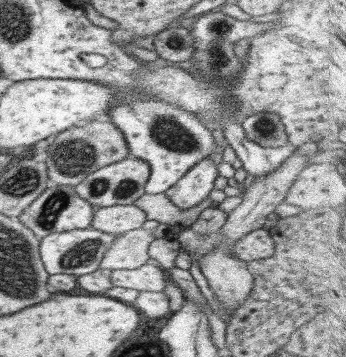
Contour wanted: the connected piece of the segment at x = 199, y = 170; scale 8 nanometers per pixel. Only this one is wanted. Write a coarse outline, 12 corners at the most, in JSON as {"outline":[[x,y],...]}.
{"outline":[[208,157],[164,193],[179,208],[209,197],[219,176]]}

